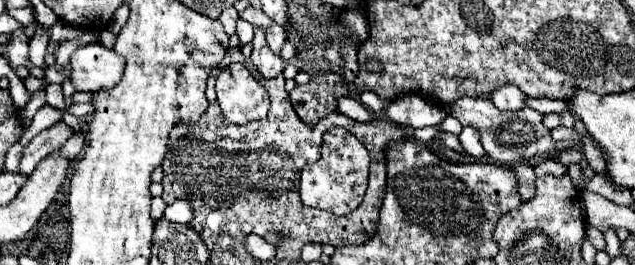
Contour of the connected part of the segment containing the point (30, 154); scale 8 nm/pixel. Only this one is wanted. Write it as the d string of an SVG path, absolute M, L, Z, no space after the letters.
M63 120L57 122L57 124L53 124L53 126L49 126L49 128L45 128L43 132L39 132L39 134L25 146L25 152L23 152L23 158L21 158L21 166L19 166L21 174L29 176L29 174L35 170L35 166L37 166L49 152L61 148L71 134L73 134L73 128L71 128L69 124L65 124Z

